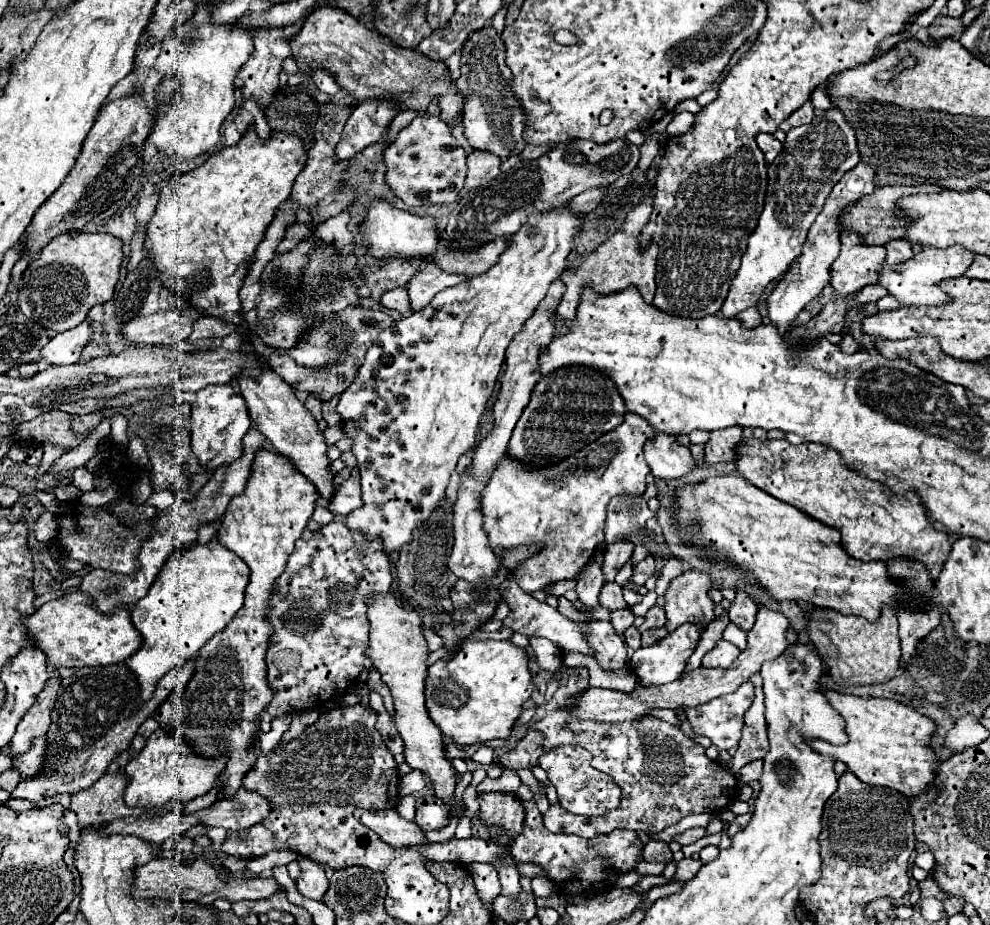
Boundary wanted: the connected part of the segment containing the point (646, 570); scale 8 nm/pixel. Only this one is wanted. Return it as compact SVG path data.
M653 557L643 559L641 563L637 563L637 565L633 567L633 577L631 577L631 583L633 583L633 585L637 585L637 587L645 585L645 581L653 575L653 571L655 571L655 559L653 559Z

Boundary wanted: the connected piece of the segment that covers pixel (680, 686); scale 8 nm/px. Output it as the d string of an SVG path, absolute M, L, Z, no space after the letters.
M765 607L759 609L757 613L757 621L753 625L753 629L747 633L747 647L745 651L735 659L735 663L729 669L693 669L689 673L685 673L681 679L661 685L661 687L641 687L637 685L637 689L633 691L633 695L629 693L621 693L621 691L611 691L611 689L585 689L583 693L573 697L573 705L569 707L569 713L575 715L575 719L591 719L591 721L605 721L605 723L619 723L619 721L633 721L639 719L641 715L647 713L647 709L653 707L667 707L667 709L677 709L677 707L695 707L701 703L707 703L715 697L733 693L735 689L739 689L745 681L749 681L751 675L759 673L763 663L777 659L779 655L783 655L783 649L789 647L787 639L785 639L785 631L789 627L789 621L775 611L769 611Z

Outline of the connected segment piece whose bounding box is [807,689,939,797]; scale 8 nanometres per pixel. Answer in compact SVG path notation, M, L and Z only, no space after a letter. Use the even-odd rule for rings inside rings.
M823 689L823 693L831 701L833 709L845 719L845 733L849 741L845 745L831 745L821 739L807 739L811 749L815 749L819 755L843 761L863 783L889 787L909 797L919 795L929 787L929 783L933 783L939 765L935 753L927 747L935 731L935 725L929 717L893 699L865 699L833 689Z

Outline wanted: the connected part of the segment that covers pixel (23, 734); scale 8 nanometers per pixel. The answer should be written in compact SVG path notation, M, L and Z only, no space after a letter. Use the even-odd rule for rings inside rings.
M51 675L51 679L47 681L45 689L37 695L37 703L19 721L15 735L7 745L11 759L15 759L17 755L23 755L27 749L31 749L31 741L35 737L43 737L47 733L47 729L49 729L49 713L53 709L59 685L61 685L61 681L55 675Z

